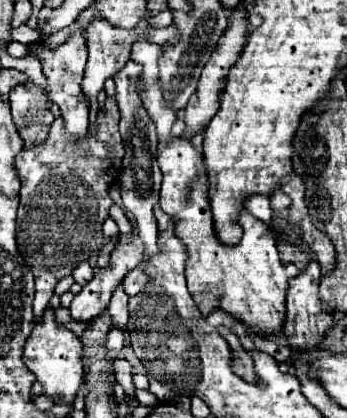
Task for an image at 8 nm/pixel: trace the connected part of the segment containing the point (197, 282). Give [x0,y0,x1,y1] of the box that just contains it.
[131,40,299,336]

